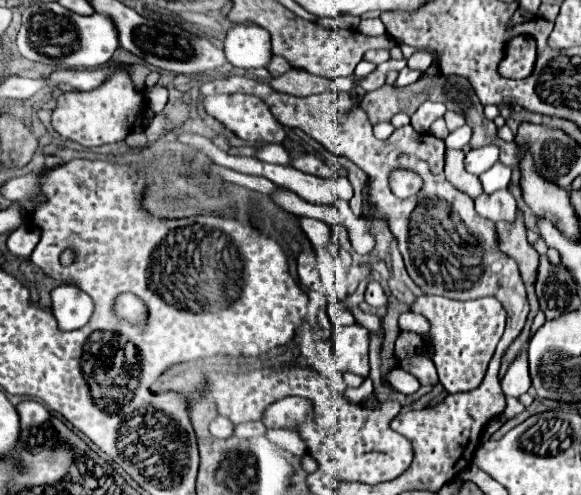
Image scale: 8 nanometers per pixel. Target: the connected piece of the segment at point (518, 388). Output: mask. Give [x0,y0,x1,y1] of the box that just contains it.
[500,346,530,396]

